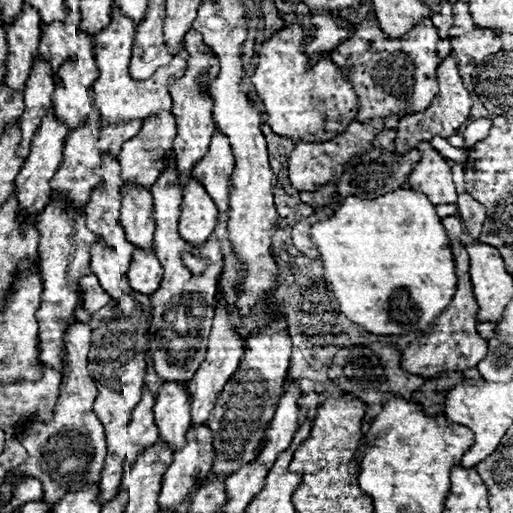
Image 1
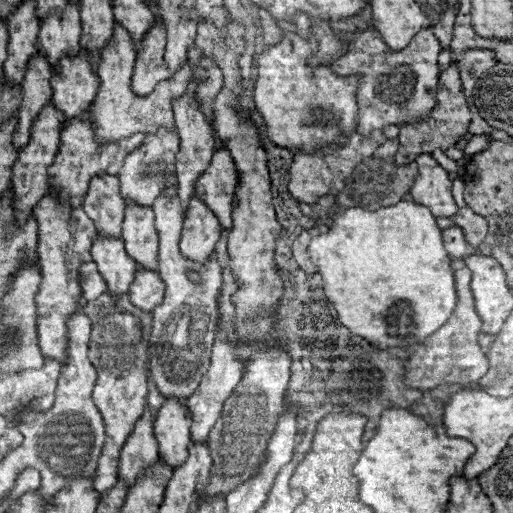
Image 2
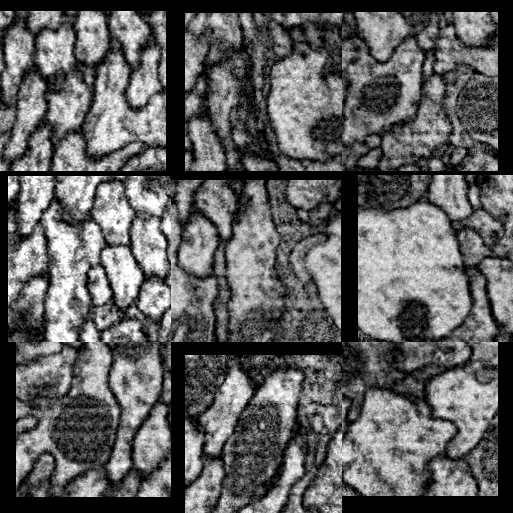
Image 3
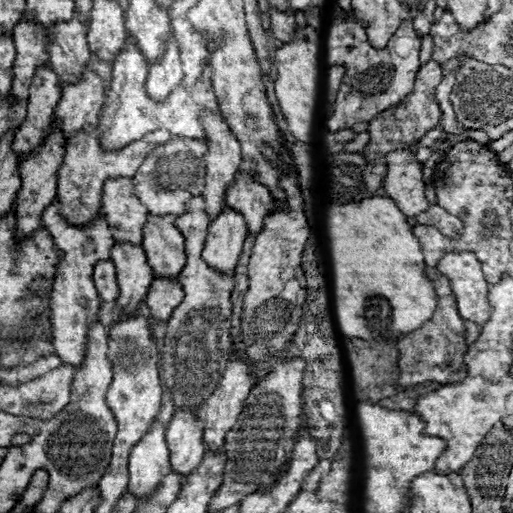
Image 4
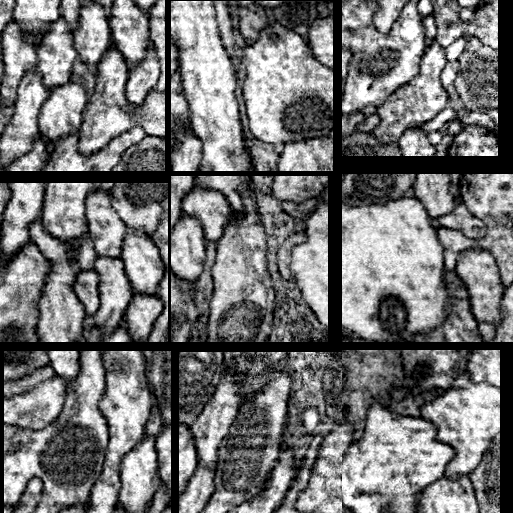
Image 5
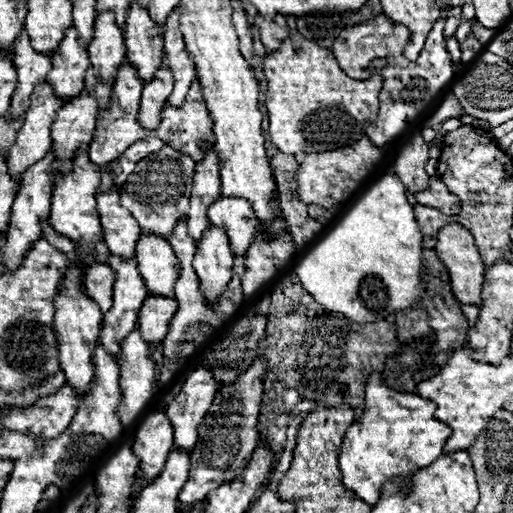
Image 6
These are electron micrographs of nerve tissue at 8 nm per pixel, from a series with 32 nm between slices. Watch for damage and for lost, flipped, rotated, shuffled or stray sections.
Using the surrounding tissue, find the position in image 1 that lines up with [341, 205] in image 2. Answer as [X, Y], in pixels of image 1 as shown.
[340, 191]

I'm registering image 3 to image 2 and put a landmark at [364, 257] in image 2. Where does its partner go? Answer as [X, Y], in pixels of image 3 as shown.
[380, 260]

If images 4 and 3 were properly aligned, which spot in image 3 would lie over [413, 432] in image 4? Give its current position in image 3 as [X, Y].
[423, 414]

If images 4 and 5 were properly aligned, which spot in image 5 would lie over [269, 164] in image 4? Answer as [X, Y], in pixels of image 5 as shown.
[229, 164]

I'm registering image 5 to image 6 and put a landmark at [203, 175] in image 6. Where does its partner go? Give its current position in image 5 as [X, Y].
[181, 164]

